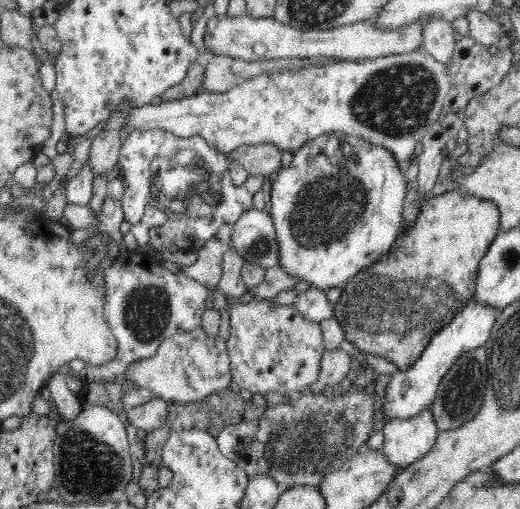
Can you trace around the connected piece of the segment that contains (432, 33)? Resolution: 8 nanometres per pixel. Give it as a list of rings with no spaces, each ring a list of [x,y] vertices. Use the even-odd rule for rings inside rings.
[[[432,18],[423,26],[423,48],[437,62],[447,66],[455,52],[455,31],[452,22],[444,18]]]

